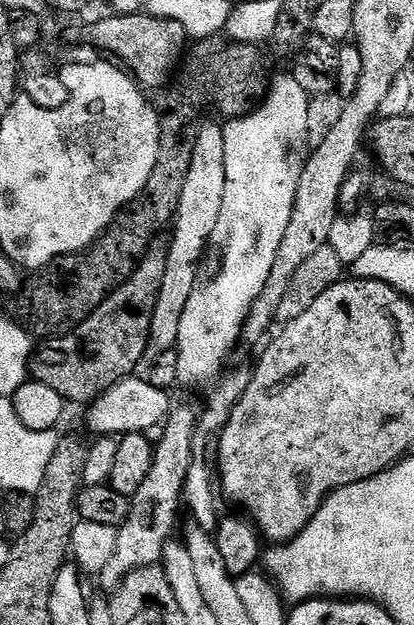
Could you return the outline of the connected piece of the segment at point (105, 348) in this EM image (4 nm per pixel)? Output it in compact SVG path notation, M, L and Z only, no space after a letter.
M154 246L146 252L127 282L118 284L97 309L69 335L60 337L61 348L38 347L29 362L32 379L51 386L70 405L89 406L116 383L132 377L145 352L150 351L151 314L159 302L159 286L163 286L163 270L167 270L167 251Z

